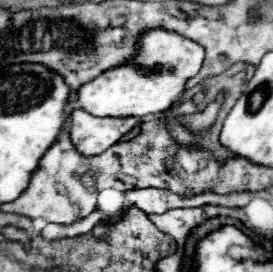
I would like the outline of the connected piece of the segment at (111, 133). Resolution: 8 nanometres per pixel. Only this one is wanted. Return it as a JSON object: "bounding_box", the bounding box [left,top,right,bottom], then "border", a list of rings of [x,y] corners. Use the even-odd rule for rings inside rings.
{"bounding_box":[71,110,135,156],"border":[[[73,110],[71,138],[81,154],[93,156],[119,142],[135,124],[135,118],[99,118],[91,116],[85,110]]]}

